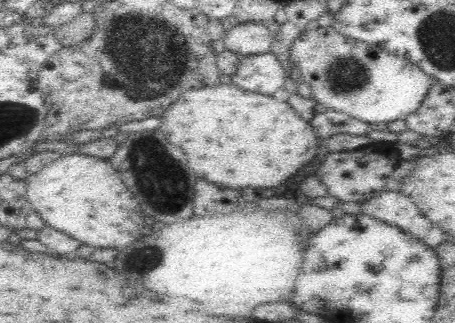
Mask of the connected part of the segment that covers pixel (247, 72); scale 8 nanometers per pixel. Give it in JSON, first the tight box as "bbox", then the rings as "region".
{"bbox":[232,51,288,95],"region":[[[271,51],[269,53],[244,56],[232,74],[232,83],[249,93],[261,95],[282,95],[288,70]]]}

